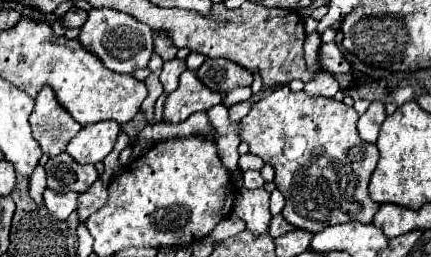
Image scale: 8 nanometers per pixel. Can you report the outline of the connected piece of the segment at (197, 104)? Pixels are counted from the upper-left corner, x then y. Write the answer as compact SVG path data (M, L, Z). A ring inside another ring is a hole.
M185 70L179 78L179 88L165 100L165 122L183 122L193 112L207 112L211 106L221 104L223 94L209 90L193 70Z

